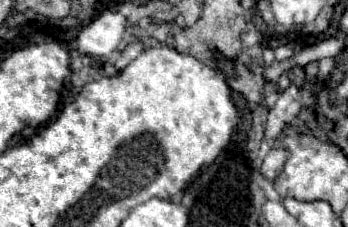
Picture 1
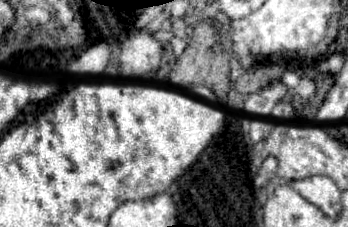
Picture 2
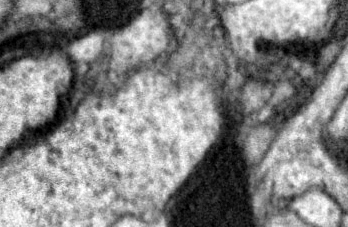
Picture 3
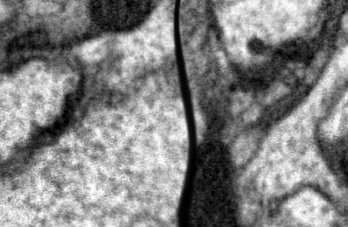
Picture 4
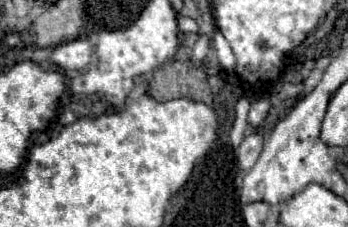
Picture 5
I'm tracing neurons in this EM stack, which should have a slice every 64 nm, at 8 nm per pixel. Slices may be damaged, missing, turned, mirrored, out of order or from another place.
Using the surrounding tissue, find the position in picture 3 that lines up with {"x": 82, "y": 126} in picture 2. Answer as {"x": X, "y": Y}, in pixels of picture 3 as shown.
{"x": 81, "y": 143}

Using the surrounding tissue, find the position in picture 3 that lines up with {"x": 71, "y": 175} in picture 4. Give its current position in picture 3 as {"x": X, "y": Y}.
{"x": 63, "y": 175}

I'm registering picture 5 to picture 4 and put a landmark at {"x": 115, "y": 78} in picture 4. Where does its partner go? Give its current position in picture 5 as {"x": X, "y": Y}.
{"x": 104, "y": 79}

